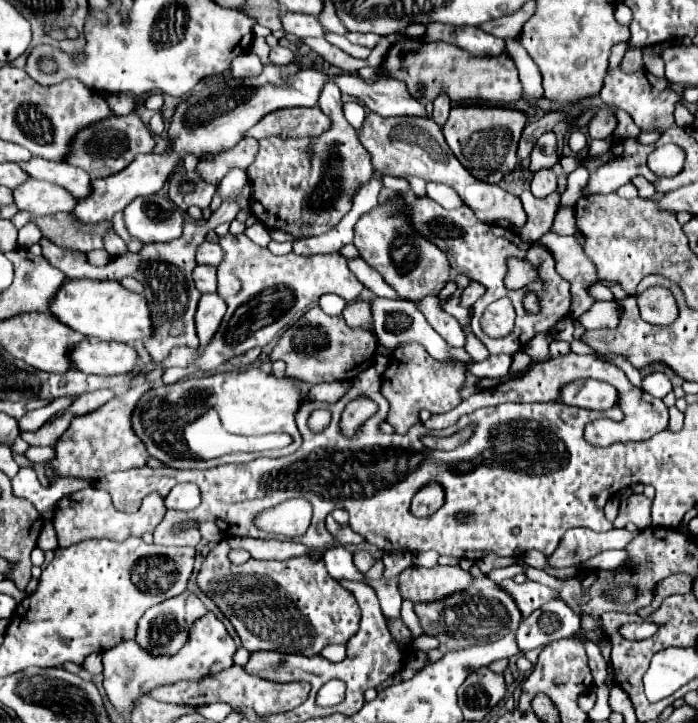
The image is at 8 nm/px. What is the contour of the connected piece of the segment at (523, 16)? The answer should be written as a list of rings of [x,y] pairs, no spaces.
[[[528,1],[516,13],[500,17],[496,21],[488,21],[488,23],[480,25],[480,29],[486,31],[486,33],[490,33],[490,35],[494,35],[494,37],[500,37],[500,39],[518,37],[522,25],[532,17],[532,13],[534,13],[534,1]]]

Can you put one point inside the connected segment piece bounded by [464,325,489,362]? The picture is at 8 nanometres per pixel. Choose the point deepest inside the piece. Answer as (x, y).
(475, 348)

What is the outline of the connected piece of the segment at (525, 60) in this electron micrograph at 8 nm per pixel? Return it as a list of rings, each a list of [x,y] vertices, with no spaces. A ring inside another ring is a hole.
[[[510,45],[510,57],[514,59],[514,63],[516,63],[518,71],[520,71],[524,97],[526,99],[540,99],[544,95],[542,77],[538,73],[538,67],[534,65],[534,61],[528,57],[526,49],[522,45]]]

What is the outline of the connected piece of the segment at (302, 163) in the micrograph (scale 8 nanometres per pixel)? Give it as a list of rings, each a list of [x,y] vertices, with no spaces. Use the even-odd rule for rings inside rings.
[[[332,81],[324,83],[318,99],[318,107],[324,109],[324,113],[332,119],[332,129],[326,131],[324,137],[318,139],[264,137],[258,141],[256,159],[248,167],[248,181],[252,187],[252,197],[250,197],[252,213],[268,229],[282,229],[294,237],[312,237],[334,229],[352,207],[352,197],[356,193],[350,193],[350,189],[354,189],[354,181],[358,181],[358,189],[360,189],[374,173],[370,153],[362,147],[356,131],[344,119],[340,89]],[[310,145],[314,145],[314,157],[306,157],[306,149],[310,149]]]

